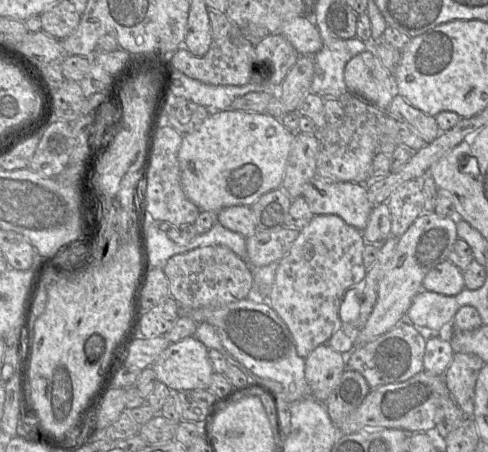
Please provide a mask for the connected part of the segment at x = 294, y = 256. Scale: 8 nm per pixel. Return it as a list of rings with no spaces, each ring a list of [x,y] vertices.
[[[315,215],[300,230],[290,251],[280,261],[274,283],[268,295],[268,303],[287,325],[297,354],[306,359],[318,346],[328,342],[339,326],[339,310],[344,294],[351,287],[359,287],[364,281],[366,268],[363,265],[363,250],[366,241],[362,232],[348,225],[337,215]]]

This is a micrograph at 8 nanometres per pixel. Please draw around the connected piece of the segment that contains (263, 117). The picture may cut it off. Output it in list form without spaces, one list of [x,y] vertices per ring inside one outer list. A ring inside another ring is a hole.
[[[241,110],[211,111],[195,131],[183,135],[178,151],[182,189],[186,197],[201,211],[216,214],[229,206],[251,206],[262,195],[281,188],[294,134],[266,113]]]

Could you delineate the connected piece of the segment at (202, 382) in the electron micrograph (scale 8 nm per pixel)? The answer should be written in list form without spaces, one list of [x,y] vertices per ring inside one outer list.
[[[194,336],[171,343],[149,367],[172,391],[207,390],[214,373],[208,348]]]

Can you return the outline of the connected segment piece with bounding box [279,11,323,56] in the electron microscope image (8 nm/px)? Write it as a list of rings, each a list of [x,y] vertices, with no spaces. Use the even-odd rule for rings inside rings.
[[[310,11],[284,23],[279,33],[287,39],[299,55],[313,56],[323,46],[323,41],[310,16]]]

